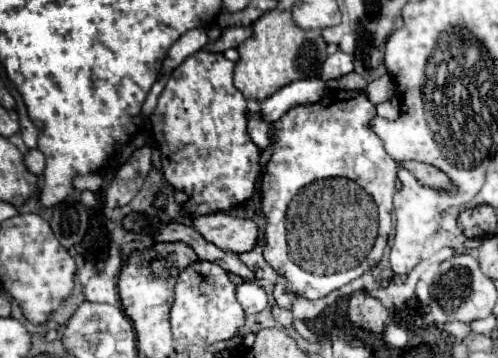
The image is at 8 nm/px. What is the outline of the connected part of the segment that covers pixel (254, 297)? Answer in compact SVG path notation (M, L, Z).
M244 281L236 285L236 299L246 313L258 313L268 307L268 295L254 281Z

